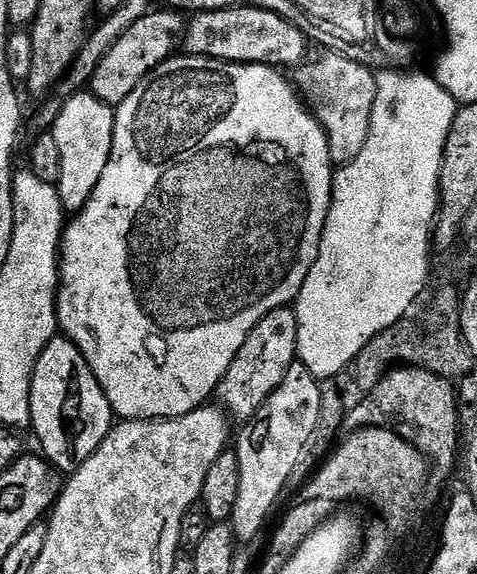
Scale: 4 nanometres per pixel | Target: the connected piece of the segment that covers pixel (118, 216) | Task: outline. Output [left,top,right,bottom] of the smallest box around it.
[56,55,334,421]

